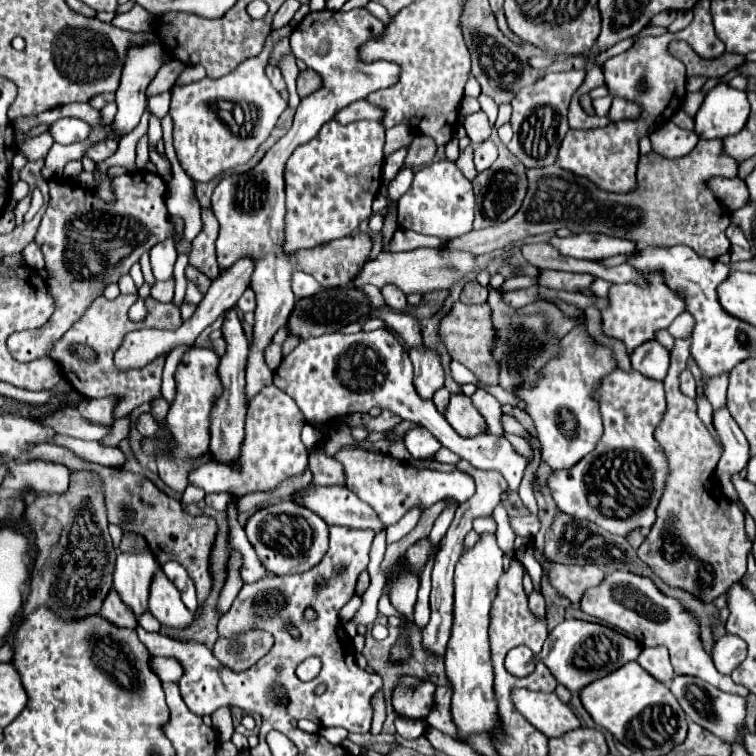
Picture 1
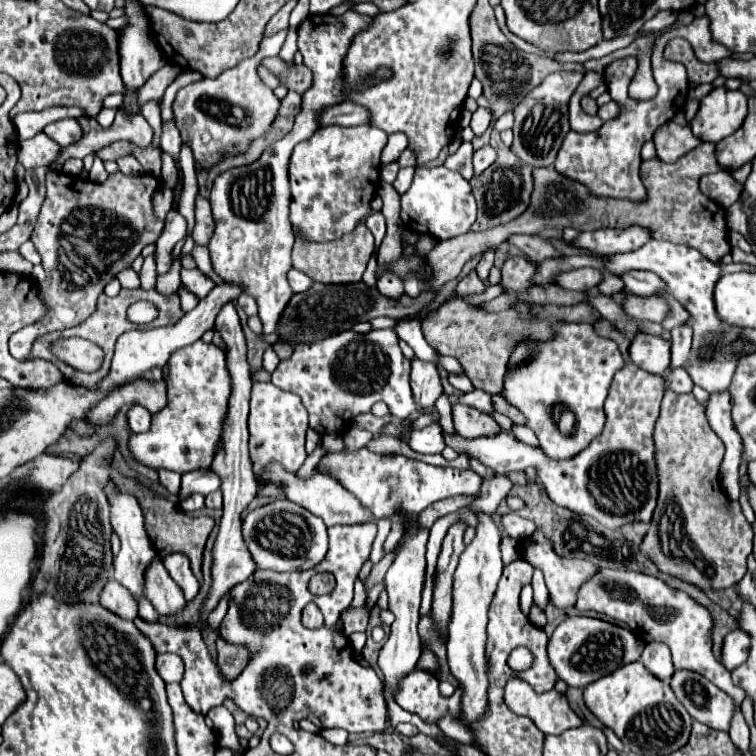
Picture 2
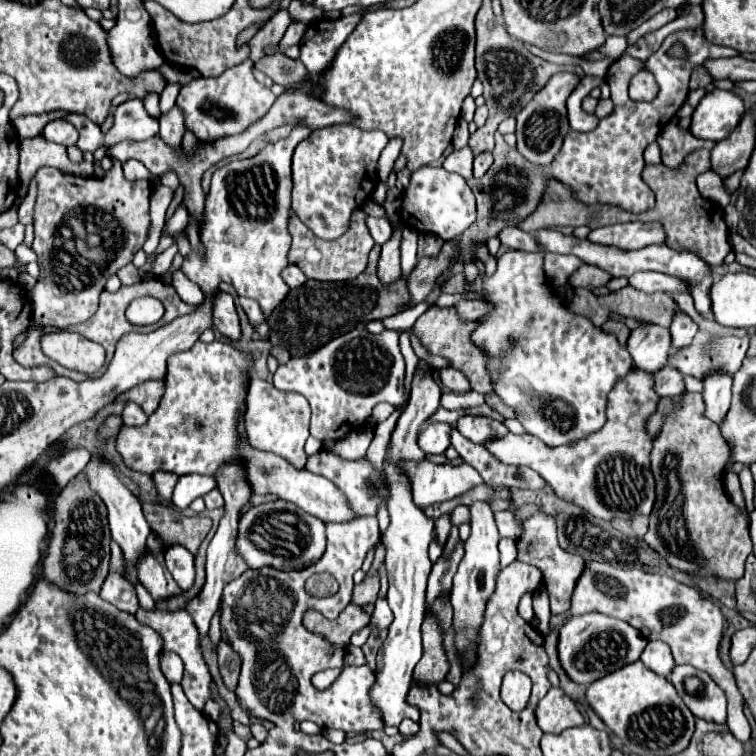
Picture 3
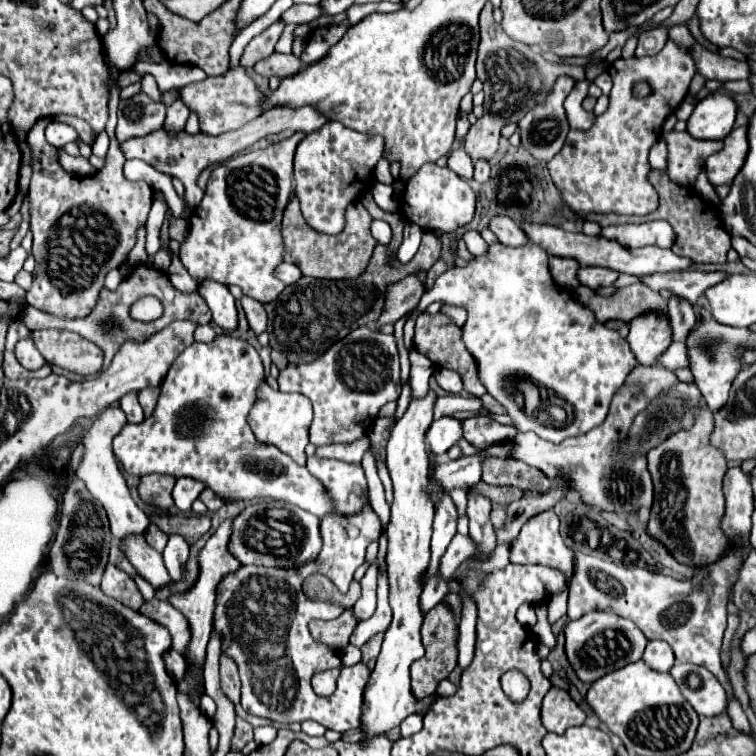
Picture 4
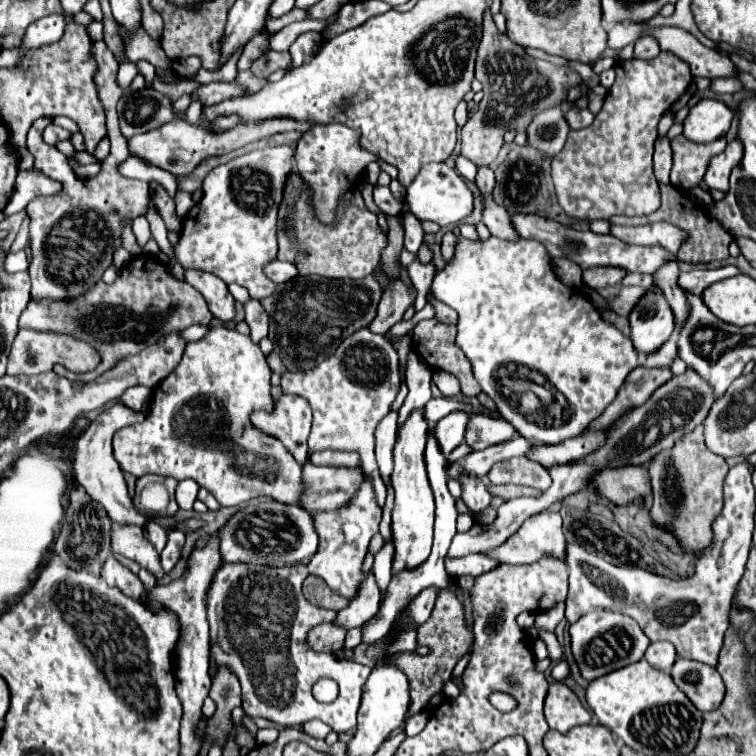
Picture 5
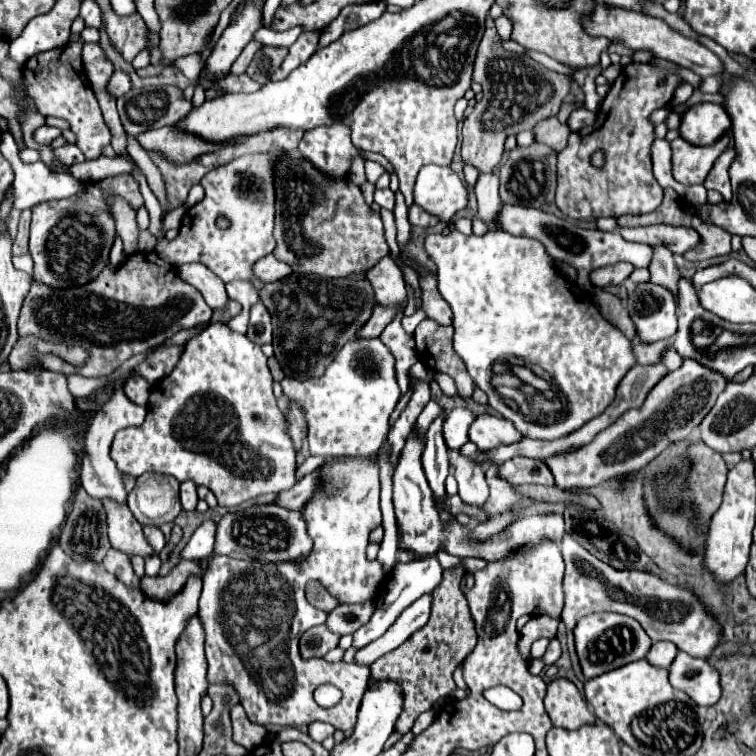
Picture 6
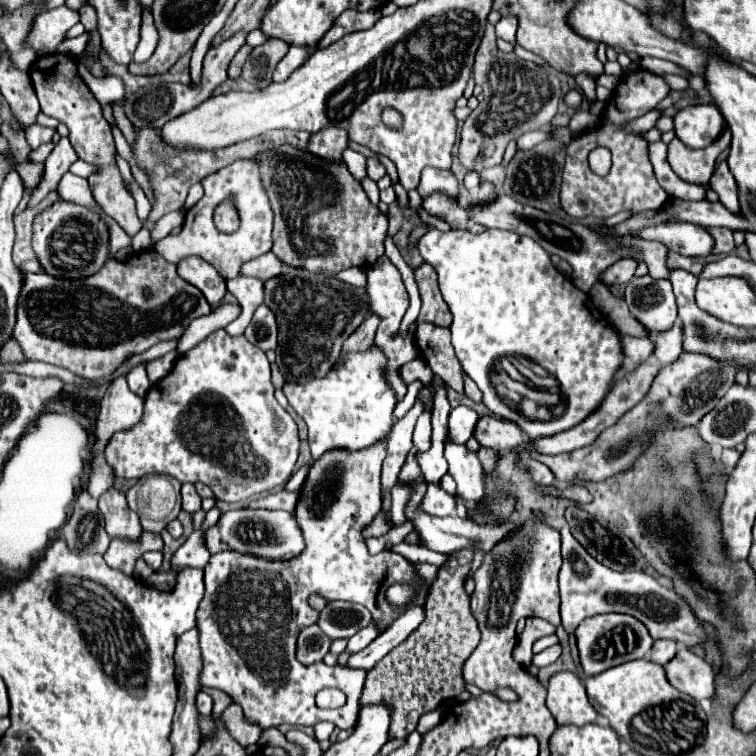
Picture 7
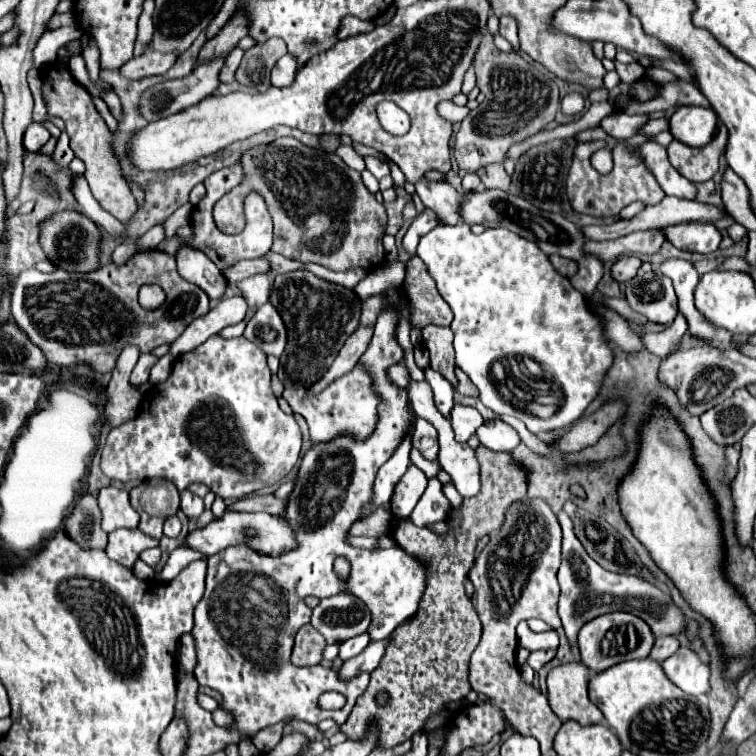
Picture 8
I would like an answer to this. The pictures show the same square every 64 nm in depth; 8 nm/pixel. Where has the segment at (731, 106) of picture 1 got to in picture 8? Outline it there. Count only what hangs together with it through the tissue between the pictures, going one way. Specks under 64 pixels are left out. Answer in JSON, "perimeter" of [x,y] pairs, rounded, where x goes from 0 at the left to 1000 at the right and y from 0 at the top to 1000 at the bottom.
{"perimeter":[[[899,140],[886,156],[889,180],[915,196],[934,193],[944,183],[947,167],[950,153],[942,143]]]}

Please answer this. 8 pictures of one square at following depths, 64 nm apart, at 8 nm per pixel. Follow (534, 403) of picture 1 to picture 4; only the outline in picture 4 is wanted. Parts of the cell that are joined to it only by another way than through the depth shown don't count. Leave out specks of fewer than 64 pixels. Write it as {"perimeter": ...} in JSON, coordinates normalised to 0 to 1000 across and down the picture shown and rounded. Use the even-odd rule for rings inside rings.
{"perimeter":[[[704,320],[688,328],[653,323],[648,325],[646,339],[632,339],[622,344],[616,354],[598,354],[587,360],[577,370],[574,381],[558,392],[558,399],[550,405],[553,413],[561,413],[577,397],[619,410],[611,450],[632,479],[635,503],[640,505],[646,521],[651,521],[672,542],[675,553],[683,558],[688,571],[706,571],[730,587],[741,587],[754,577],[767,577],[794,563],[802,556],[812,519],[825,508],[828,497],[841,484],[841,474],[836,471],[831,452],[820,447],[815,437],[807,437],[794,429],[778,407],[767,405],[767,399],[757,394],[751,384],[743,384],[733,376],[725,360],[725,333],[720,333],[720,328]],[[688,497],[698,500],[698,505],[704,505],[706,511],[717,511],[749,529],[757,537],[757,558],[743,566],[735,566],[720,563],[709,553],[698,550],[696,542],[683,532],[683,513],[677,508],[677,503]]]}

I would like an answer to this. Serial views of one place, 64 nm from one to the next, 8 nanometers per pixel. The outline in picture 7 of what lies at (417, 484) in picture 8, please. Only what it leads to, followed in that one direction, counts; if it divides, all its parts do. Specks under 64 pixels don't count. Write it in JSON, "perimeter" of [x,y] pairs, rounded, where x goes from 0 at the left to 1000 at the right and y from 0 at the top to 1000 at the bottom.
{"perimeter":[[[519,646],[519,688],[524,696],[534,693],[534,661],[540,661],[542,651],[532,646]]]}

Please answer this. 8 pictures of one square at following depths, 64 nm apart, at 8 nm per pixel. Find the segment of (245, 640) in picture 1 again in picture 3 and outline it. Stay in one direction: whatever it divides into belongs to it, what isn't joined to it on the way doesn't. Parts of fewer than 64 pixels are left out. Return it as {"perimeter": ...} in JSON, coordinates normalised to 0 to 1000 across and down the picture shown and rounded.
{"perimeter":[[[294,847],[288,852],[288,878],[291,878],[291,892],[294,892],[299,910],[310,915],[310,910],[315,905],[315,892],[320,884],[320,870],[315,868],[315,862],[307,860],[304,852],[299,852]]]}

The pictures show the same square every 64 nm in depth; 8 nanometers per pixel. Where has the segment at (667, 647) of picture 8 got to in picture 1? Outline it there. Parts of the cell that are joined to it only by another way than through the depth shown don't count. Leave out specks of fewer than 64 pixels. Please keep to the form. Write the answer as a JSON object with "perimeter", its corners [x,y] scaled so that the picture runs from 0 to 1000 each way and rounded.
{"perimeter":[[[868,854],[868,857],[852,857],[841,873],[852,886],[857,886],[860,894],[865,894],[870,902],[886,907],[892,897],[892,886],[884,870],[884,857]]]}

